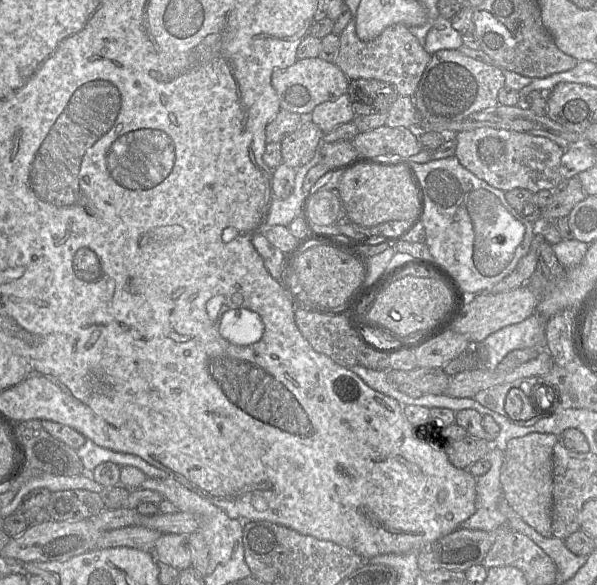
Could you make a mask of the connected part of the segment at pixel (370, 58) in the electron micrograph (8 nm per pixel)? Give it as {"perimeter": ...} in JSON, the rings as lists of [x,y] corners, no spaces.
{"perimeter":[[[352,18],[339,38],[340,48],[335,64],[349,80],[380,80],[395,86],[399,95],[413,97],[431,54],[424,49],[406,25],[393,24],[375,39],[363,41],[357,36],[355,20]]]}

